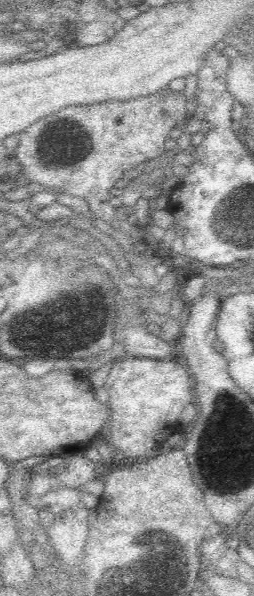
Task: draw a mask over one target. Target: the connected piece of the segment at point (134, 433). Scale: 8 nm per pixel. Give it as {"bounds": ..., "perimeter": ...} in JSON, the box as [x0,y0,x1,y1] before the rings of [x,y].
{"bounds":[103,356,191,458],"perimeter":[[[135,356],[117,358],[111,364],[108,376],[105,378],[104,389],[109,393],[107,405],[110,407],[108,419],[108,430],[103,433],[103,439],[114,452],[123,453],[126,458],[139,458],[154,451],[157,446],[162,448],[163,442],[175,434],[177,430],[184,430],[185,427],[179,418],[183,406],[191,402],[191,384],[189,384],[189,372],[187,366],[179,364],[181,360],[171,361],[159,360],[154,357],[139,358]]]}

